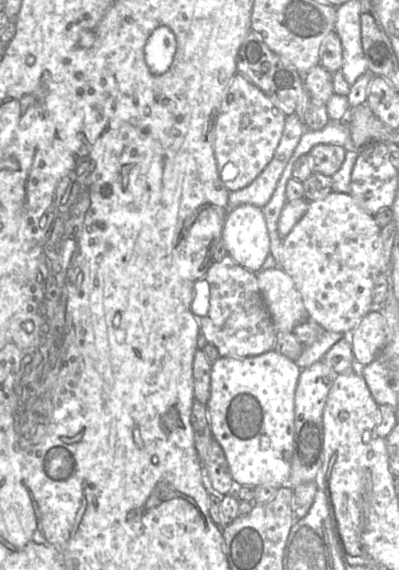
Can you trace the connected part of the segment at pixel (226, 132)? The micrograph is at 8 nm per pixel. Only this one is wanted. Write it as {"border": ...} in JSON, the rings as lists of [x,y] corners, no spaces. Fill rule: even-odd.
{"border":[[[241,74],[233,78],[218,109],[214,153],[219,178],[231,193],[249,185],[272,159],[280,142],[286,115],[271,99]]]}

